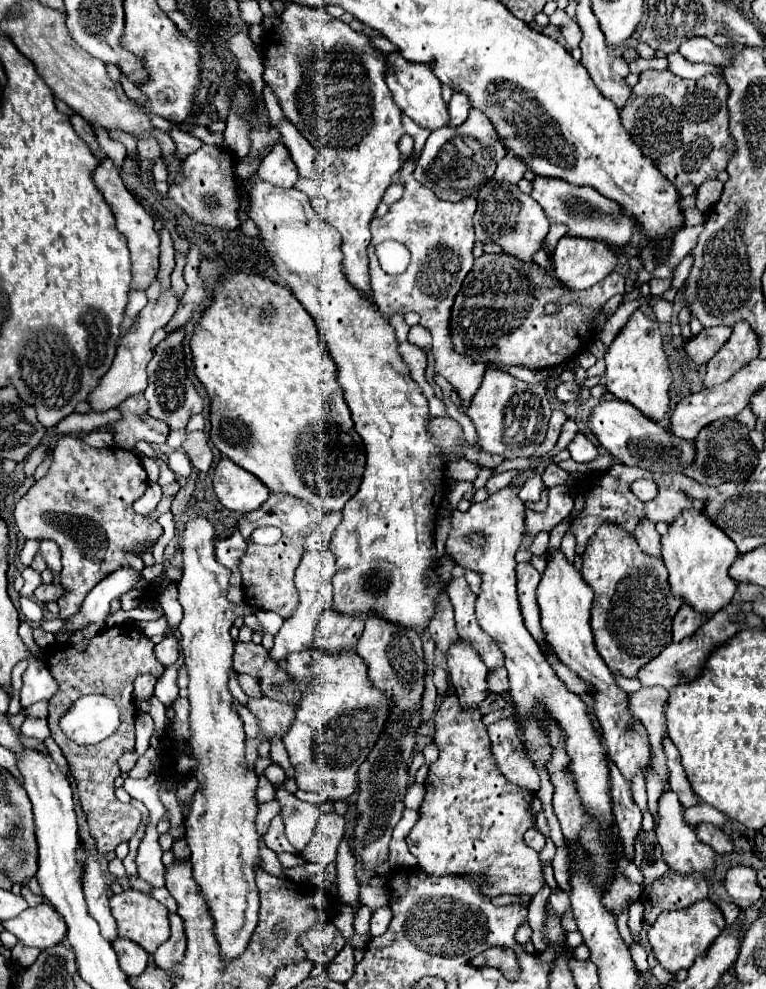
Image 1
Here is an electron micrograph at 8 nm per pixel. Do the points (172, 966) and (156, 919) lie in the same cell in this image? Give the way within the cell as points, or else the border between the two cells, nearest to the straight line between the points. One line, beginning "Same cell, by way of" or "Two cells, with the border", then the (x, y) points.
Two cells, with the border (151, 956), (158, 950), (158, 947), (160, 947), (160, 945), (163, 945), (170, 938), (171, 925), (169, 920), (169, 914)

